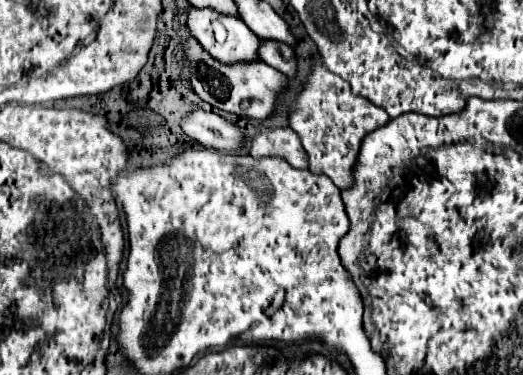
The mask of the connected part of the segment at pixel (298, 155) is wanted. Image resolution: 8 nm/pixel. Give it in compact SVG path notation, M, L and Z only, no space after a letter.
M264 127L248 137L248 153L252 157L282 157L296 169L306 169L306 153L298 135L290 127Z

